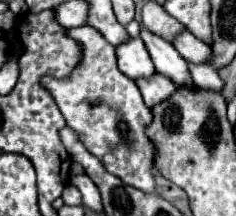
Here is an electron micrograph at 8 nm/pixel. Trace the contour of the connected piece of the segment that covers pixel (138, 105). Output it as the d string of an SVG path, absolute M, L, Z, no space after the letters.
M82 25L82 27L66 29L66 35L70 39L74 39L76 43L80 43L80 47L82 47L80 63L72 69L72 73L68 77L56 79L56 77L46 75L40 79L40 85L48 93L52 93L52 99L56 101L60 113L64 115L66 125L78 135L78 139L84 143L84 147L104 163L108 173L120 177L126 185L132 185L144 193L154 193L156 189L154 189L154 179L150 173L154 167L154 145L148 141L148 137L144 133L146 125L152 123L152 111L144 105L144 99L142 99L136 83L118 71L114 45L108 45L108 41L104 41L104 37L100 37L100 33L96 33L96 29Z

